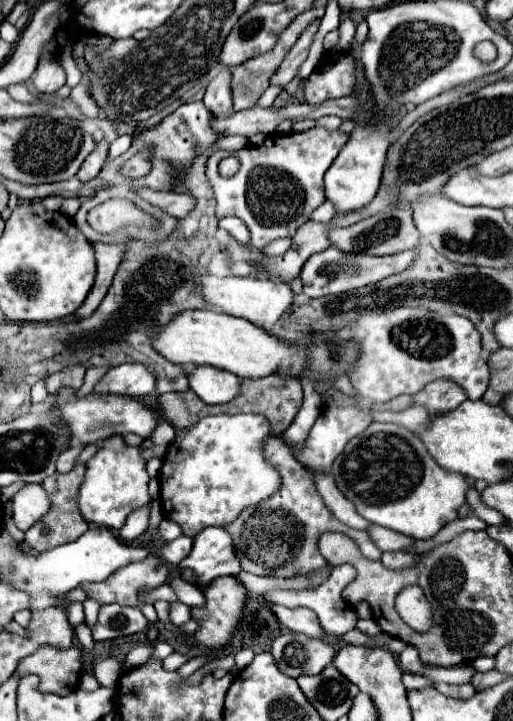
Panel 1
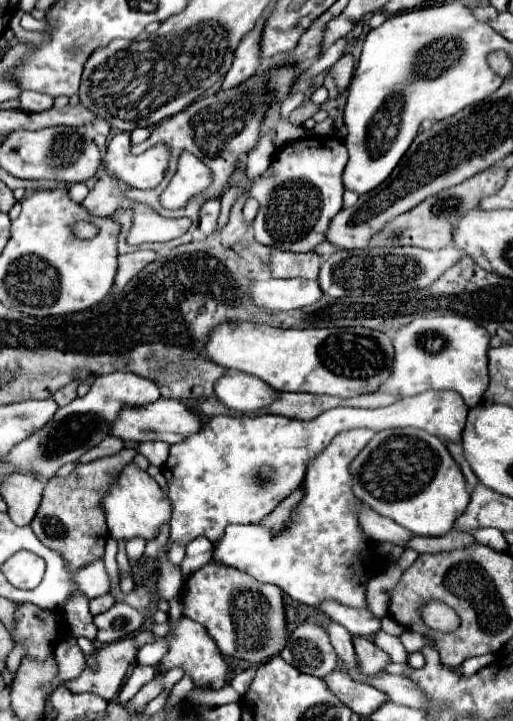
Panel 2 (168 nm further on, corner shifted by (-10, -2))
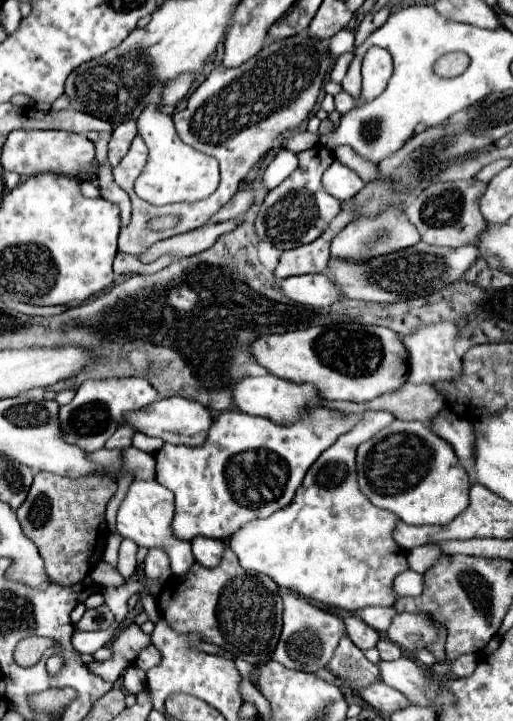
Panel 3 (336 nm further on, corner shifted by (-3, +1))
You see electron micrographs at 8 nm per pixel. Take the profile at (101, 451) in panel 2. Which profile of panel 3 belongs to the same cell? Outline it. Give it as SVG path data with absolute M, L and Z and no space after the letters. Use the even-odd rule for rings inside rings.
M121 426L119 430L115 430L115 434L107 440L107 448L129 448L131 446L131 436L135 430L131 430L131 426Z

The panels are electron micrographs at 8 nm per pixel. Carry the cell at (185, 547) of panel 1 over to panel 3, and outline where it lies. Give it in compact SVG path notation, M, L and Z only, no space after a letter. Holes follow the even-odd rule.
M193 538L191 540L191 548L193 548L193 556L195 560L201 564L201 566L207 566L207 568L215 568L221 560L221 554L223 554L223 548L225 544L221 540L213 540L213 538Z

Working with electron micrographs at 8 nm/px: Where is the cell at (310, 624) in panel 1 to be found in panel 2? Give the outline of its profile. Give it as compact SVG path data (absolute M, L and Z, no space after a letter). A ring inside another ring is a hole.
M328 623L326 625L328 633L330 633L330 641L338 653L338 659L348 667L348 669L356 669L358 667L358 657L354 653L354 645L352 645L352 635L338 623Z

